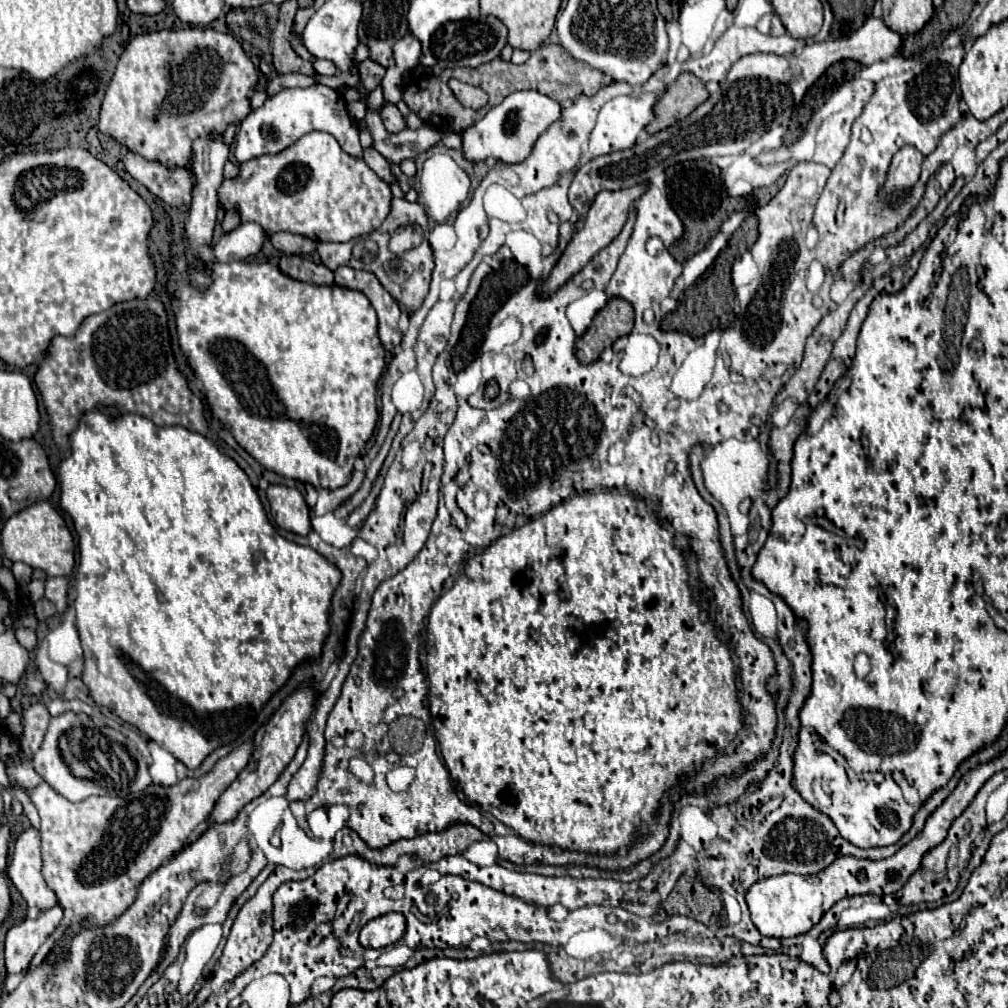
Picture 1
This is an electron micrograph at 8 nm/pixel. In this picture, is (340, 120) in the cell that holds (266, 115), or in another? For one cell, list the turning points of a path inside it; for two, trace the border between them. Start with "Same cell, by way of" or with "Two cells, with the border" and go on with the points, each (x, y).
Same cell, by way of (300, 105)

